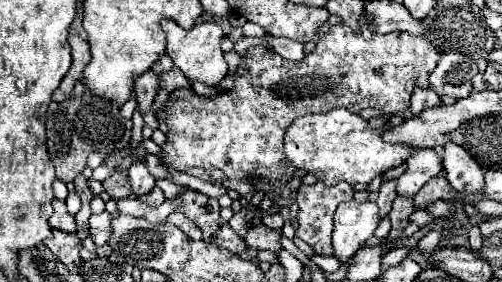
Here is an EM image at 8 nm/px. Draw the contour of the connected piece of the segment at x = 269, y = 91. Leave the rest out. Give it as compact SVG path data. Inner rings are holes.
M346 23L332 25L330 33L324 35L322 39L318 39L314 51L312 51L310 55L306 55L306 57L304 57L302 61L298 61L298 63L280 57L280 55L274 53L272 49L266 49L266 47L250 47L250 49L246 51L244 59L242 59L242 61L244 61L244 67L248 67L248 71L244 71L244 75L236 79L234 89L230 89L230 91L220 91L220 93L212 95L212 97L198 95L194 89L186 89L186 87L176 89L176 91L170 93L170 97L168 97L166 105L164 105L164 117L166 117L168 133L166 133L166 143L162 145L162 153L160 153L158 157L162 159L162 163L164 163L168 169L182 171L182 173L184 173L184 171L190 171L190 169L194 169L194 167L202 167L202 169L214 167L214 169L220 169L220 171L226 175L226 179L264 179L264 181L268 181L268 183L274 185L274 187L286 185L286 183L294 177L294 171L296 171L294 165L286 159L284 147L282 147L282 143L284 143L284 133L286 133L286 129L292 125L292 119L302 117L302 115L306 115L306 113L328 113L328 111L332 111L332 109L336 109L336 107L344 107L344 109L348 109L350 113L360 113L360 111L366 109L366 107L376 107L376 109L380 109L386 117L396 115L396 113L400 113L400 111L406 111L406 109L410 107L410 95L414 93L414 89L416 89L416 87L428 87L428 75L430 75L430 71L434 71L438 59L440 59L440 53L438 53L430 43L426 43L422 37L414 37L414 35L408 35L408 33L386 33L386 35L374 35L370 41L366 41L362 35L352 33L352 29L350 29Z

